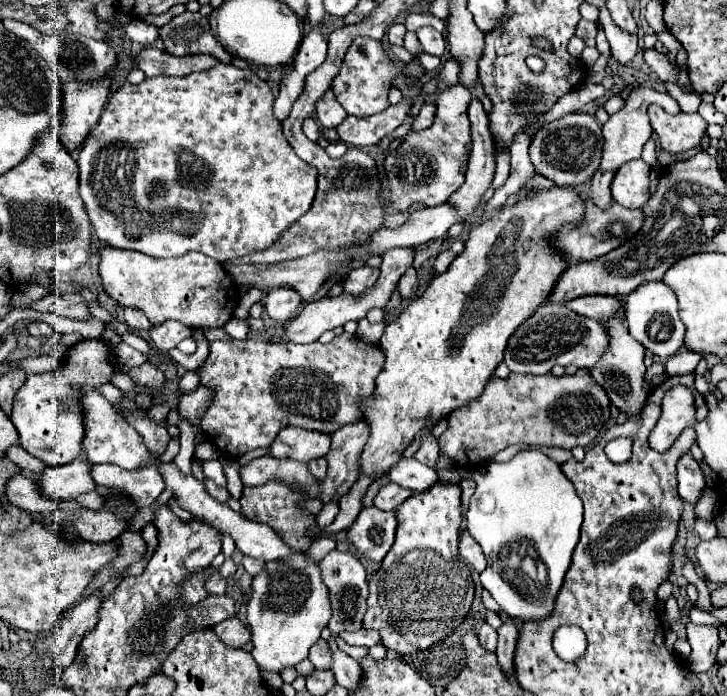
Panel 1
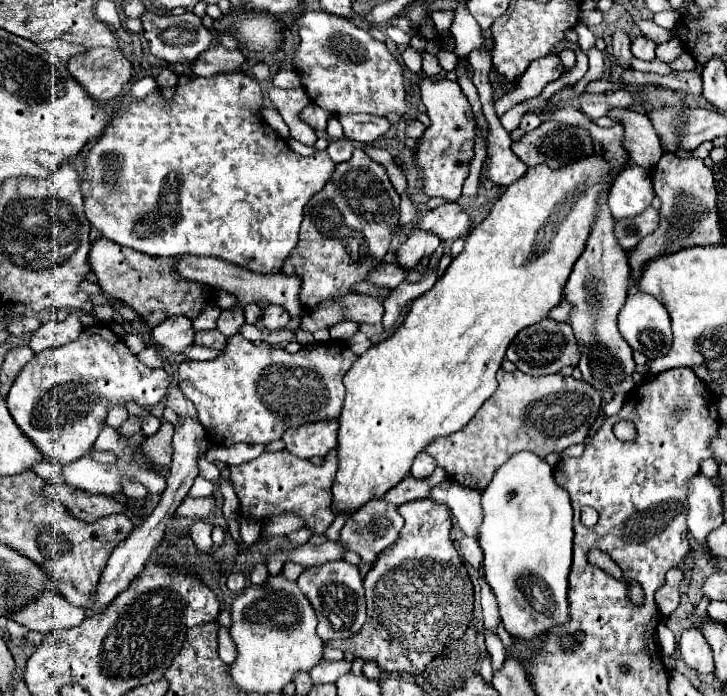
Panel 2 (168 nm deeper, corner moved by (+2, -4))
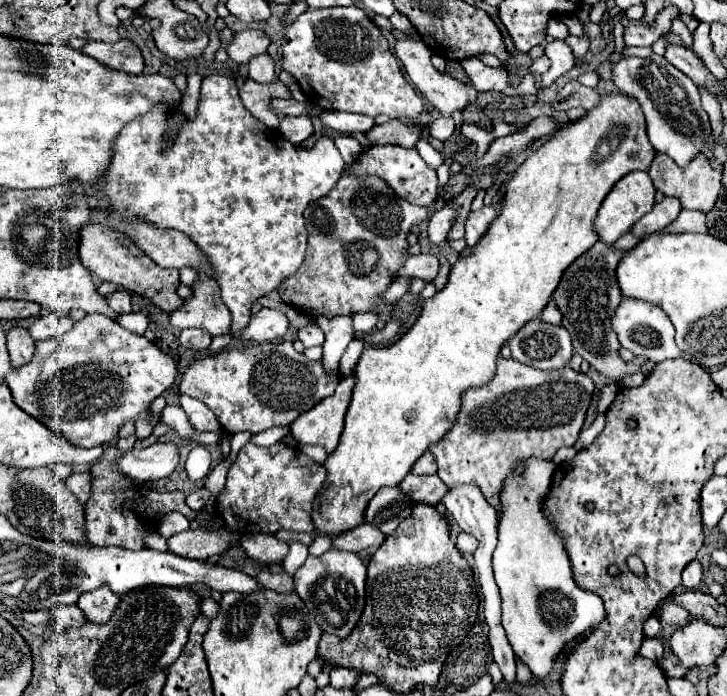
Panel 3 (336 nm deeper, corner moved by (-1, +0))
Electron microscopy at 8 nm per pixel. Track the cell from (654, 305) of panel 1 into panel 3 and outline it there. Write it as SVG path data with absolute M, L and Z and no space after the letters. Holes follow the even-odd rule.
M622 298L620 306L616 308L616 312L612 316L612 330L616 332L616 336L620 340L620 346L630 350L638 358L662 362L662 360L668 360L668 358L679 357L698 364L692 356L678 350L678 346L674 342L672 322L668 320L668 316L658 306L654 306L650 302L634 300L634 298Z

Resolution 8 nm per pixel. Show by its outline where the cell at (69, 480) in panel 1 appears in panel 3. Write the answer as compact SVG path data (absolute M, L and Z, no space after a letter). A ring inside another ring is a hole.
M156 442L150 448L122 454L116 464L124 476L132 478L136 484L144 484L170 476L178 466L178 458L180 454L174 442Z

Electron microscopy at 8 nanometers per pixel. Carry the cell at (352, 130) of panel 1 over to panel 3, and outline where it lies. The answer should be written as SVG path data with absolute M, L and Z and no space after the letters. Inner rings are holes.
M322 112L320 120L324 126L330 126L332 130L336 130L340 134L366 132L374 126L374 118L362 116L362 114L352 114L352 112Z

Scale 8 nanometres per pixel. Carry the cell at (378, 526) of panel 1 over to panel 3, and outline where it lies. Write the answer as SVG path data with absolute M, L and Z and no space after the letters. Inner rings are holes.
M400 486L382 488L366 508L366 520L376 524L384 534L392 534L398 524L412 512L410 496Z

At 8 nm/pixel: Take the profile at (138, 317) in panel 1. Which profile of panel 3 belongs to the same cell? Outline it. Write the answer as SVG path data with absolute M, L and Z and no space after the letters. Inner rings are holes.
M118 288L114 294L110 294L108 304L112 310L116 310L118 314L130 314L132 312L132 300L130 300L130 292L124 288Z

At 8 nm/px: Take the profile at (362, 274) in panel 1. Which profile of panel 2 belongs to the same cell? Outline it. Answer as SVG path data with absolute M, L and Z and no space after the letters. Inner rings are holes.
M379 264L369 272L367 282L385 288L397 288L405 278L407 278L407 270L399 268L397 264Z

